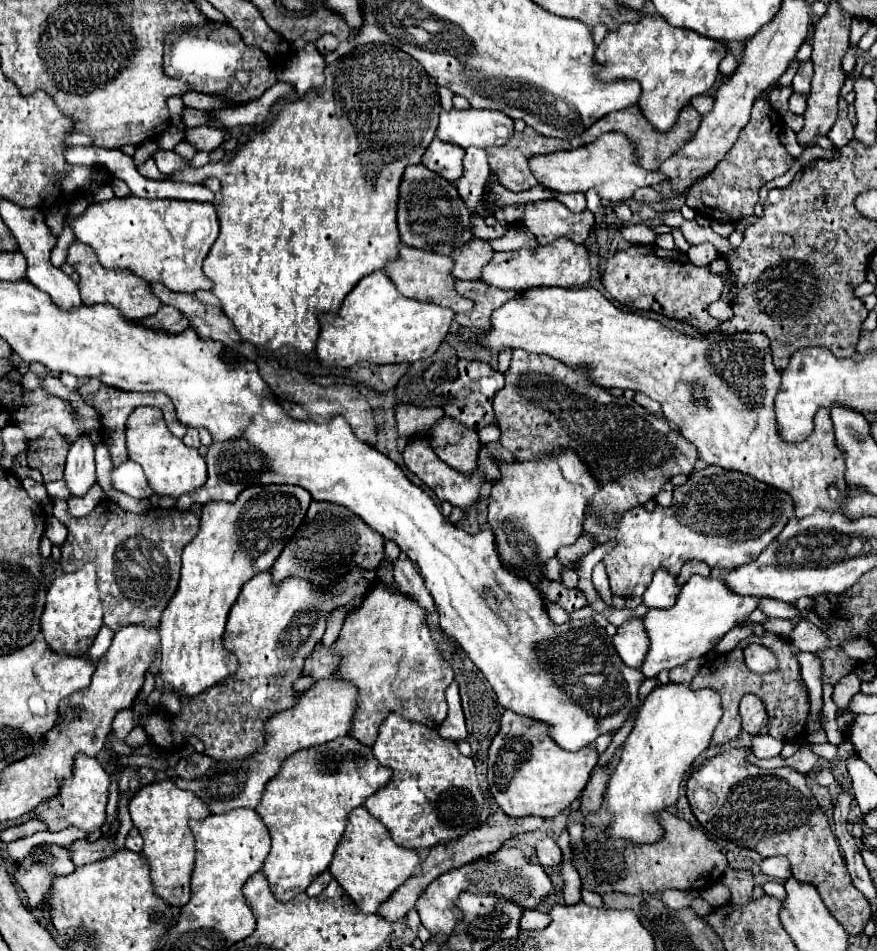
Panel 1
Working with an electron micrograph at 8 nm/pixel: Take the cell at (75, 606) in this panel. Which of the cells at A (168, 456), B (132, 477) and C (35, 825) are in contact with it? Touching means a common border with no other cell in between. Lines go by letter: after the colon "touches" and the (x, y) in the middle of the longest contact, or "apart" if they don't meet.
A: apart
B: apart
C: apart

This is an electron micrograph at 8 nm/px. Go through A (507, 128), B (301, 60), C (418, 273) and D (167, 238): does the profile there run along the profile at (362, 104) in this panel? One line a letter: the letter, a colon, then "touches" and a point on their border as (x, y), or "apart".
A: touches (438, 123)
B: touches (320, 86)
C: touches (393, 259)
D: touches (211, 247)

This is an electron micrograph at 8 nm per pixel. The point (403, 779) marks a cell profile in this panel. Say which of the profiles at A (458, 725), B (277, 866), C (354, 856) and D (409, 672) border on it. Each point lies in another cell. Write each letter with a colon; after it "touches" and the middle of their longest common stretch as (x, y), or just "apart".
A: touches (445, 737)
B: touches (385, 766)
C: touches (387, 830)
D: touches (403, 718)

